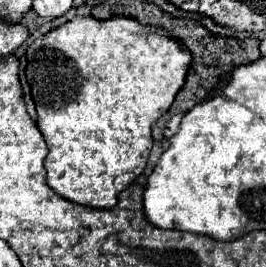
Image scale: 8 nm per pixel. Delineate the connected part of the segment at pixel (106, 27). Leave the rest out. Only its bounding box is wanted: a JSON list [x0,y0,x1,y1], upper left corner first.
[25,16,191,208]

